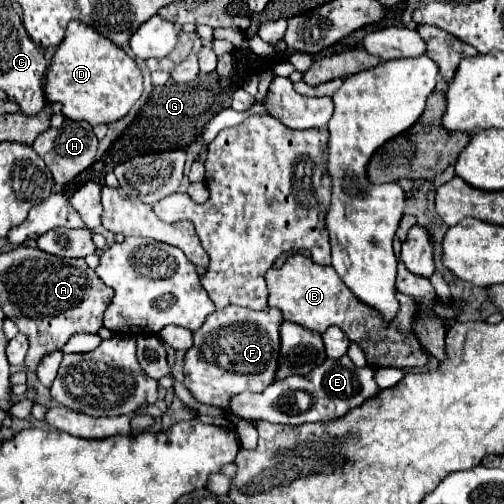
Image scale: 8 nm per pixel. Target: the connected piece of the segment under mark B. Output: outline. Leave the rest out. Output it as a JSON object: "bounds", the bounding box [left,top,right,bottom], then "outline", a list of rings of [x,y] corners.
{"bounds":[265,254,429,368],"outline":[[[293,254],[287,262],[275,270],[271,268],[265,276],[269,288],[269,306],[275,306],[283,312],[283,318],[295,322],[299,326],[311,328],[313,332],[323,334],[329,326],[339,326],[347,338],[365,352],[367,362],[375,368],[381,366],[395,366],[395,368],[409,368],[409,366],[427,366],[429,352],[415,336],[413,324],[419,314],[419,302],[403,292],[397,292],[399,312],[393,320],[385,320],[381,312],[357,300],[357,296],[347,290],[343,280],[339,280],[337,272],[331,266],[317,266],[303,254]]]}

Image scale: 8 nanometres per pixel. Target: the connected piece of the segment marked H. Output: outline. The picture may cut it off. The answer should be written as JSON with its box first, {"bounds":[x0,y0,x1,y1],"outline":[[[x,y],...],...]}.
{"bounds":[33,120,97,186],"outline":[[[65,120],[61,128],[49,128],[37,136],[33,142],[33,150],[45,160],[47,168],[53,174],[53,180],[59,186],[69,184],[75,176],[79,176],[85,168],[89,168],[95,160],[97,152],[97,136],[93,134],[93,128],[87,122],[75,122],[75,120]]]}

